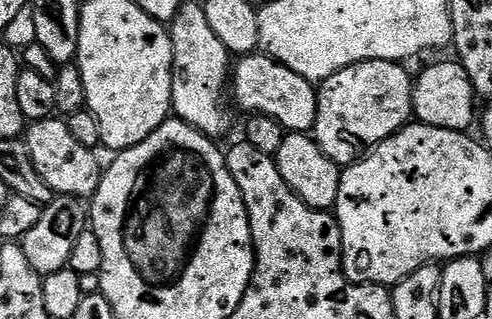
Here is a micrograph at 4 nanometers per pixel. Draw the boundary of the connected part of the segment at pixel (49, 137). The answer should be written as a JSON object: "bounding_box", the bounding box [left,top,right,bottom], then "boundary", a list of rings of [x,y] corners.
{"bounding_box":[24,119,104,201],"boundary":[[[65,119],[35,120],[25,129],[24,139],[28,154],[32,154],[32,166],[36,166],[36,174],[48,182],[51,193],[74,196],[80,201],[94,197],[102,181],[104,164],[98,161],[99,153],[95,149],[80,146],[80,142],[72,138]]]}

